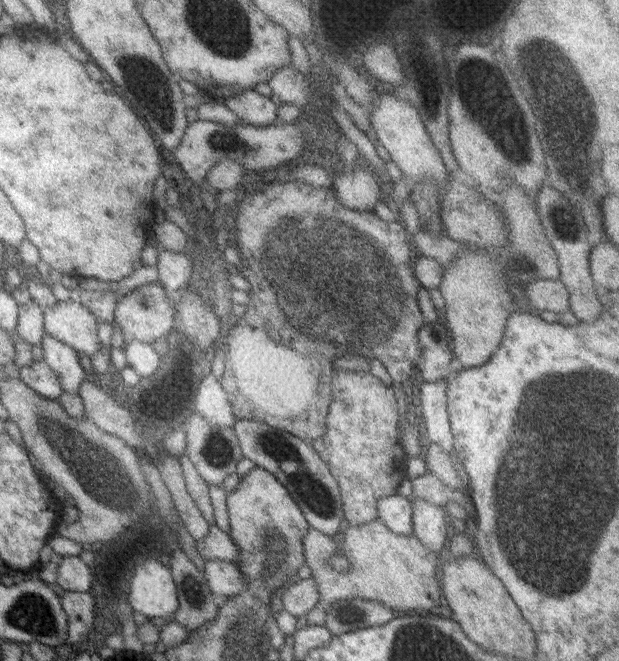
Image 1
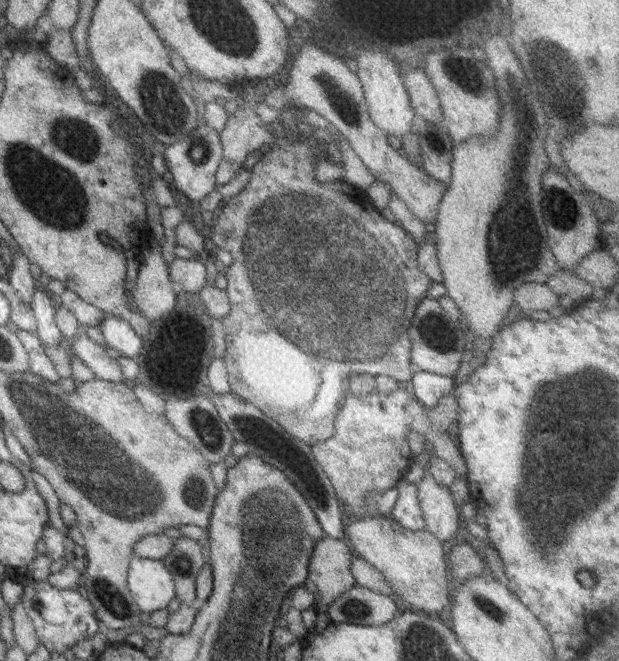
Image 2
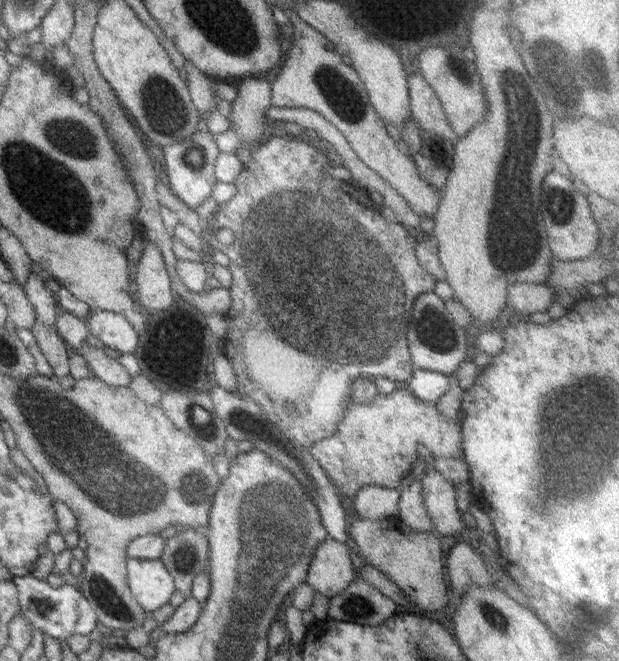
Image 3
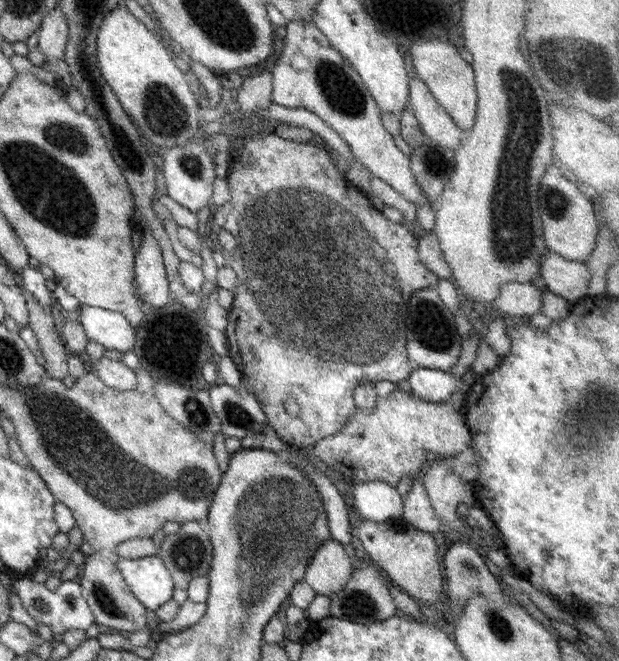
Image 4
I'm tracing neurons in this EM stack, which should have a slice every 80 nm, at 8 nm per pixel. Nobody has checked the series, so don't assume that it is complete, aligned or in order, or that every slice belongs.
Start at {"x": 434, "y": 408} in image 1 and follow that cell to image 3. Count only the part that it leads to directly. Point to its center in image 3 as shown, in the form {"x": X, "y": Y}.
{"x": 427, "y": 387}

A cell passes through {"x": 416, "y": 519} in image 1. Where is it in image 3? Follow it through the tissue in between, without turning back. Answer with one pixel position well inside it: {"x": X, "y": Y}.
{"x": 439, "y": 496}

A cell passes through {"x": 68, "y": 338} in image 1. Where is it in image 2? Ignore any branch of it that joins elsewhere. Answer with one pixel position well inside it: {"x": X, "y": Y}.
{"x": 95, "y": 358}

